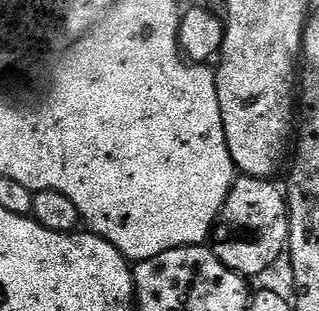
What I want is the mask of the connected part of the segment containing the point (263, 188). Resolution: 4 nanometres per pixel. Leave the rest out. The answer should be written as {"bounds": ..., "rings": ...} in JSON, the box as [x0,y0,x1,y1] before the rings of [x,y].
{"bounds":[213,175,289,278],"rings":[[[240,175],[234,186],[229,190],[227,201],[213,229],[213,251],[217,259],[225,262],[229,270],[240,272],[248,278],[257,278],[267,266],[276,261],[282,251],[287,250],[289,238],[289,218],[287,217],[287,198],[282,187],[275,185],[276,181],[262,176]]]}

